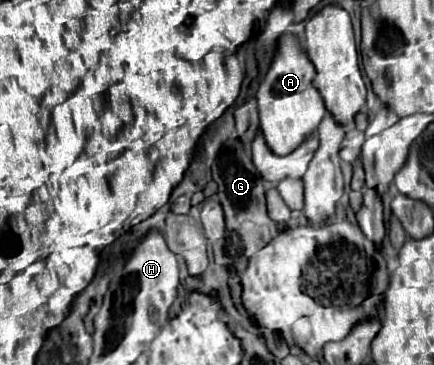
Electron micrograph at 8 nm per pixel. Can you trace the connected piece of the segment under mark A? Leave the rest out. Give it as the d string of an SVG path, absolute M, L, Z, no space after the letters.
M283 34L279 38L279 50L273 58L273 64L257 90L261 132L269 150L277 156L287 156L299 148L301 142L319 128L321 120L327 114L319 92L311 86L313 76L315 68L307 54L301 50L297 38L293 34Z

